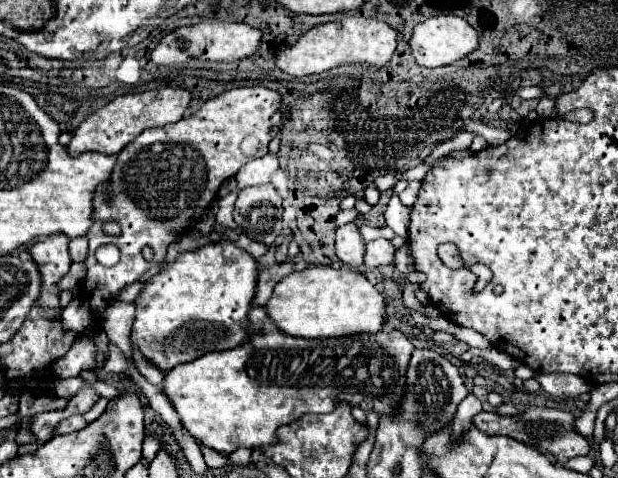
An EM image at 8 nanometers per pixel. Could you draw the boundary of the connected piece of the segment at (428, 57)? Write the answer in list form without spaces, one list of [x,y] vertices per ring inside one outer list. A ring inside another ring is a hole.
[[[434,16],[432,20],[426,20],[424,24],[418,24],[410,38],[410,48],[420,66],[426,68],[438,68],[456,64],[458,60],[466,58],[474,50],[478,50],[478,32],[458,16]]]

